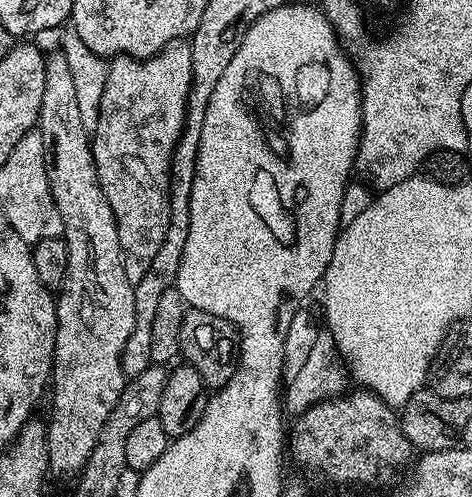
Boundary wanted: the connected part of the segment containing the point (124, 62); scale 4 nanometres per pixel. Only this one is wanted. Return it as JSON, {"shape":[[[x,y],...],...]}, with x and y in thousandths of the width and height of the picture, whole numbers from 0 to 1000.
{"shape":[[[396,85],[358,89],[314,121],[248,113],[227,133],[222,189],[214,189],[214,213],[193,274],[193,308],[206,334],[214,382],[248,447],[248,479],[261,505],[265,559],[273,559],[282,573],[307,559],[307,543],[316,543],[316,527],[324,527],[333,503],[341,503],[341,487],[350,487],[350,463],[358,463],[362,320],[375,286],[388,276],[407,157],[409,117],[403,87]]]}

